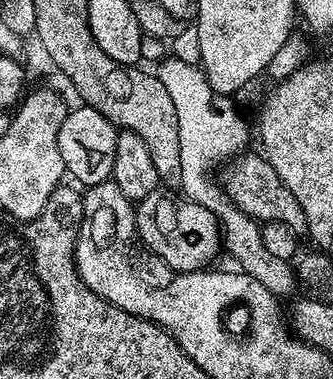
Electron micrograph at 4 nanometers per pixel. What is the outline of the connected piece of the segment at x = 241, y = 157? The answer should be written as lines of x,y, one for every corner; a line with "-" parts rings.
241,153
235,156
223,168
223,171
225,171
224,179
222,175
222,186
224,192
228,195
228,200
238,209
242,209
242,213
246,213
261,225
270,222
281,222
282,225
288,225
297,236
307,236
306,213
302,213
302,205
298,205
294,193
290,193
290,189
286,189
282,177
278,177
278,173
274,173
270,161
264,158
263,154
248,154

